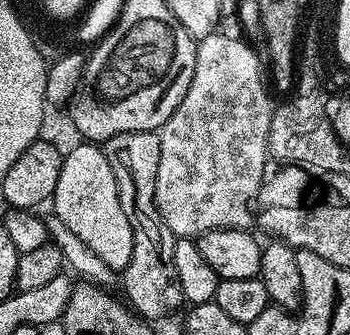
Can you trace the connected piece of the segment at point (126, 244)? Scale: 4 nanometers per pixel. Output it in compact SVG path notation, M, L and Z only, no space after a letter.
M93 142L77 143L81 144L64 153L59 182L55 182L51 211L107 266L124 270L131 262L133 253L133 227L119 202L111 162L107 162L104 147Z

